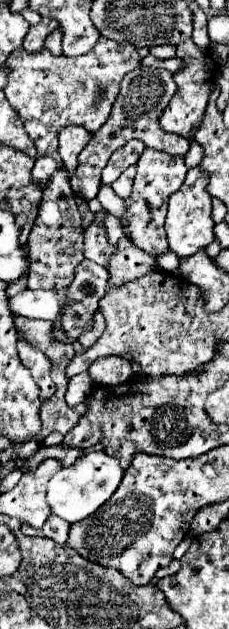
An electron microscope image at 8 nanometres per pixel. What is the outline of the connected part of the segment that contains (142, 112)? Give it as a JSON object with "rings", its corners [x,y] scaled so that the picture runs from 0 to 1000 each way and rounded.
{"rings":[[[607,107],[607,110],[581,110],[572,116],[555,116],[537,122],[528,145],[520,145],[520,151],[493,164],[493,173],[485,173],[467,196],[424,211],[406,211],[380,234],[345,243],[345,262],[336,262],[328,275],[310,278],[310,297],[328,300],[328,307],[354,316],[389,320],[424,310],[432,294],[441,294],[441,272],[467,262],[476,250],[493,246],[493,240],[511,240],[520,234],[537,234],[572,221],[624,221],[624,227],[642,234],[686,237],[686,240],[721,240],[721,243],[747,243],[747,246],[808,246],[825,240],[834,224],[817,218],[729,215],[686,196],[694,183],[712,180],[738,157],[773,145],[755,119],[729,110],[703,110],[703,107],[651,107],[642,116],[659,116],[659,122],[633,122],[633,110]]]}

